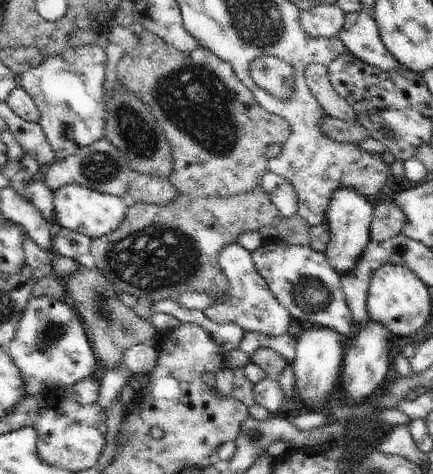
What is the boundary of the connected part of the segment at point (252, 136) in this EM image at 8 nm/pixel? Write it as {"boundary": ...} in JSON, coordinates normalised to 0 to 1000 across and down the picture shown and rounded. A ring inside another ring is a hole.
{"boundary":[[[330,61],[330,68],[319,82],[319,93],[303,105],[289,108],[289,116],[273,129],[268,137],[273,158],[275,188],[284,186],[289,194],[309,196],[319,209],[330,215],[349,236],[349,243],[367,257],[372,272],[381,278],[386,297],[397,310],[397,329],[402,331],[402,350],[390,382],[400,395],[418,409],[432,409],[450,416],[524,416],[543,409],[559,409],[594,392],[605,390],[605,373],[619,359],[619,340],[614,310],[624,302],[658,302],[672,285],[677,259],[665,257],[649,245],[635,243],[610,230],[589,213],[587,200],[568,179],[545,165],[545,154],[522,129],[508,127],[494,112],[480,103],[455,101],[443,110],[416,110],[402,99],[395,99],[383,86],[376,86],[365,74],[349,70],[344,63]]]}

